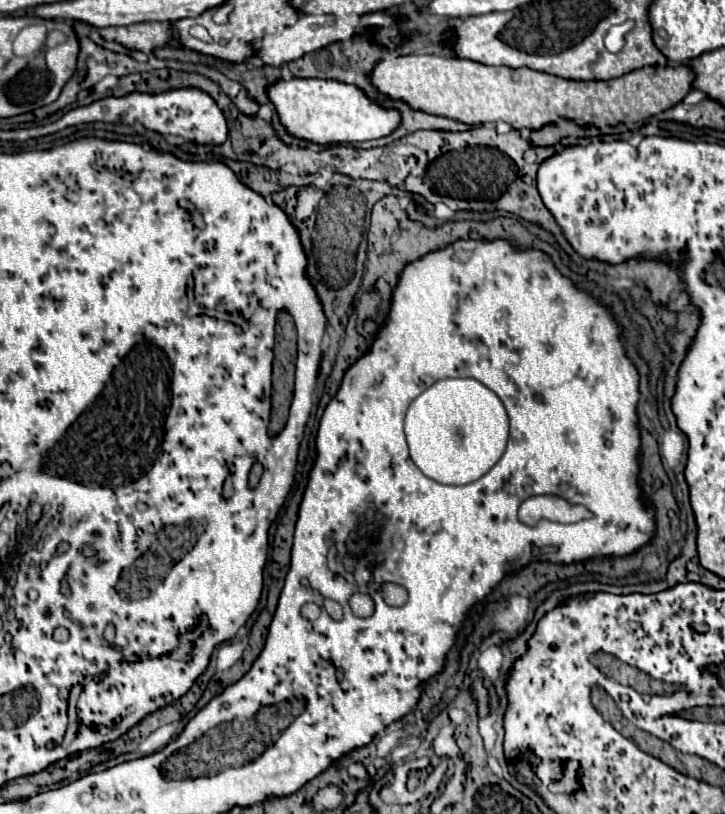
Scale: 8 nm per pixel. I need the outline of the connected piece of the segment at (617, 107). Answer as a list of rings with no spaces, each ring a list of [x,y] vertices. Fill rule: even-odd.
[[[390,54],[384,60],[380,60],[370,74],[372,86],[392,98],[406,102],[412,110],[420,110],[426,114],[436,114],[436,116],[446,116],[464,124],[488,124],[488,122],[506,122],[516,130],[540,130],[540,126],[546,126],[548,122],[556,122],[558,118],[572,120],[578,126],[618,126],[618,124],[632,124],[642,118],[650,118],[658,112],[664,112],[672,108],[674,104],[682,102],[682,98],[690,92],[692,88],[692,70],[682,64],[676,70],[666,66],[666,68],[640,68],[632,70],[620,78],[606,80],[606,82],[574,82],[574,80],[564,80],[558,76],[542,74],[530,68],[508,68],[508,66],[486,66],[480,62],[472,60],[460,60],[460,58],[442,58],[442,56],[398,56]]]

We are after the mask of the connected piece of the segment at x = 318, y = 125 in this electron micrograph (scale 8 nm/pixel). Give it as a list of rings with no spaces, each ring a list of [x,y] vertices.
[[[290,78],[278,80],[266,86],[268,100],[278,112],[280,124],[298,140],[312,142],[316,146],[332,144],[352,144],[372,138],[382,138],[398,128],[400,114],[394,110],[384,110],[364,96],[352,84],[342,82],[324,82],[318,78]]]

